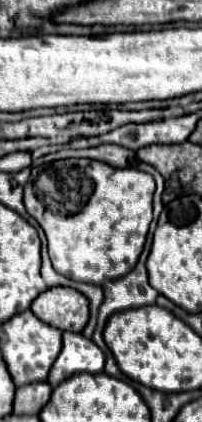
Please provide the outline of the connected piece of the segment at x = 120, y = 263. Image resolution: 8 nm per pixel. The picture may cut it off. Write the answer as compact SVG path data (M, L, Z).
M63 159L63 161L53 161L53 163L47 163L47 165L33 167L31 169L29 183L25 185L25 207L27 207L27 213L41 225L41 229L47 235L47 241L49 241L49 257L51 257L53 269L57 273L73 279L73 281L101 285L103 281L119 279L119 277L127 275L137 265L137 259L139 259L139 255L143 251L143 245L145 245L145 239L147 239L149 223L153 221L153 193L155 193L155 181L153 181L153 177L149 173L139 171L139 169L133 169L133 167L117 169L117 167L111 167L111 165L103 163L103 161L93 161L93 159Z

